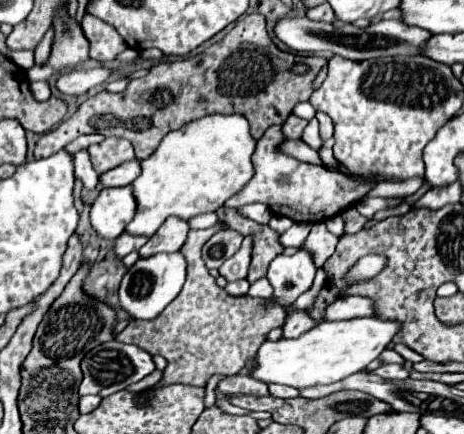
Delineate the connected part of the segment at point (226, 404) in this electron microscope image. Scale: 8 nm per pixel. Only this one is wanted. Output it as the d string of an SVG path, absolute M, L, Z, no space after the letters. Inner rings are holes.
M215 389L216 404L217 406L226 413L232 415L248 415L250 411L241 409L240 407L233 406L217 389Z

